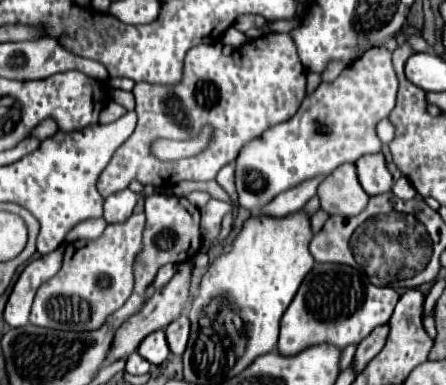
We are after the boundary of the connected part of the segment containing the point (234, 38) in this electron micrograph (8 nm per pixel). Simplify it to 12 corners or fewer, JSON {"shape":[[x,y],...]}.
{"shape":[[234,26],[226,30],[221,42],[224,45],[242,46],[248,42]]}

